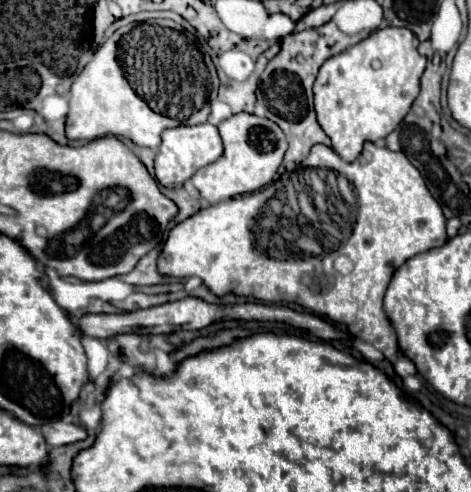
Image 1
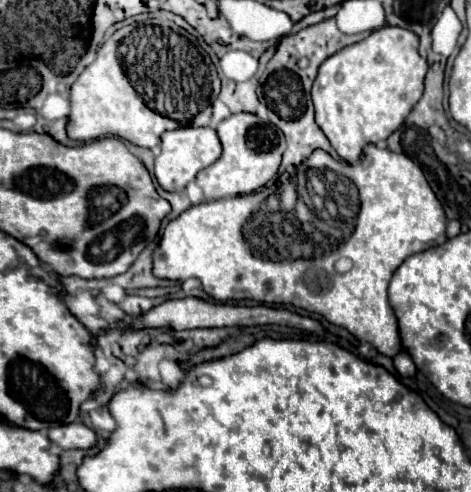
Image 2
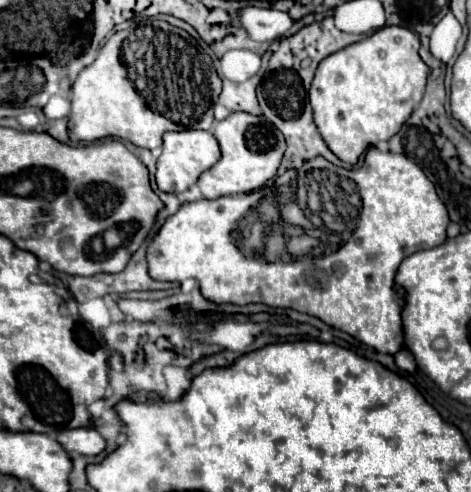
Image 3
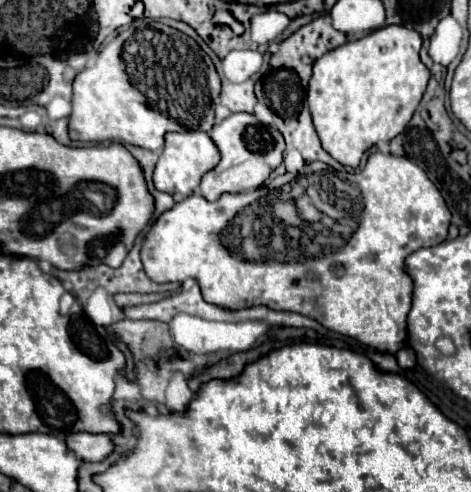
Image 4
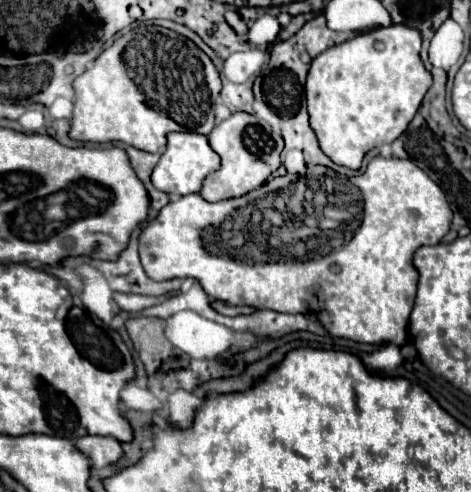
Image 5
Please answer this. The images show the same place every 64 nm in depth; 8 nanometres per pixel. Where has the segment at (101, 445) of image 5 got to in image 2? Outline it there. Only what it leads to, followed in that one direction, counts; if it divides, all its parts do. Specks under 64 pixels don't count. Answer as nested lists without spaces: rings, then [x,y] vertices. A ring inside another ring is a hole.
[[[82,422],[60,426],[60,428],[50,428],[50,440],[62,450],[76,450],[76,448],[90,450],[98,442],[96,432]]]

